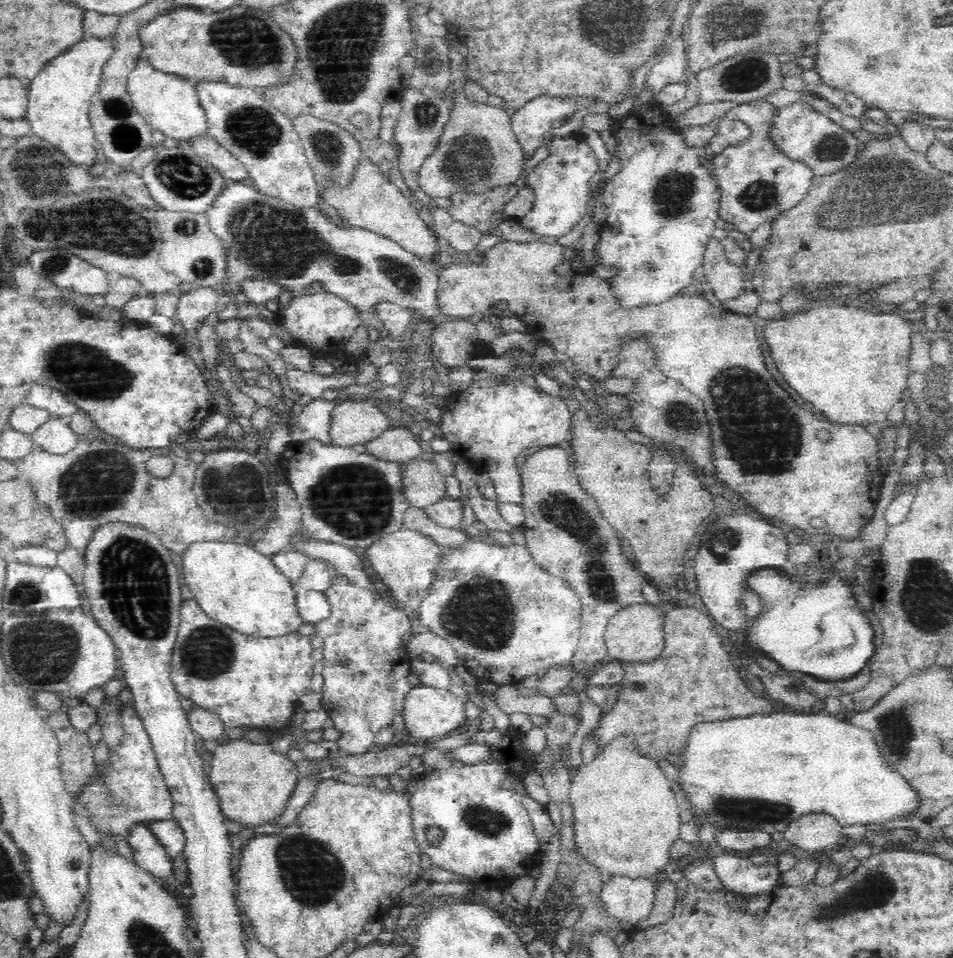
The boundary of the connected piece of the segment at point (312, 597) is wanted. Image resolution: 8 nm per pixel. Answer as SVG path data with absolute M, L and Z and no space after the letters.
M300 583L294 584L293 588L297 593L298 611L306 623L314 626L331 616L331 603L325 592L307 590Z

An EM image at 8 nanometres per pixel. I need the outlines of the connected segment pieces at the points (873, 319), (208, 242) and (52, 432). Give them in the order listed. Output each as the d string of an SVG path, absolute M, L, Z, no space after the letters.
M822 306L814 310L792 314L792 318L771 319L765 322L764 338L784 382L794 388L804 400L816 410L824 412L832 422L842 424L884 425L888 423L888 412L900 402L907 388L910 369L911 336L916 333L903 314L884 309L878 314L842 306Z
M158 208L156 225L161 236L158 266L172 273L186 288L213 287L220 284L225 275L226 263L220 239L210 231L204 214L173 212Z
M56 416L41 424L31 435L37 447L52 454L70 452L80 438L72 431L68 420Z

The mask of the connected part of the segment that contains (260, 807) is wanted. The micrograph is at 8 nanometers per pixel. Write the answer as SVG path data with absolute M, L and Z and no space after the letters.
M232 739L226 744L215 745L212 749L208 776L220 797L222 812L230 820L241 824L243 830L275 822L276 818L286 810L299 781L296 763L292 762L288 755L275 751L271 742L259 744L245 739Z

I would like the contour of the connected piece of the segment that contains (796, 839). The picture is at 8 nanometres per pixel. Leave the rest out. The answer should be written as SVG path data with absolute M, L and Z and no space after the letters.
M808 813L791 820L783 833L784 839L802 850L822 854L843 843L842 827L830 814Z

